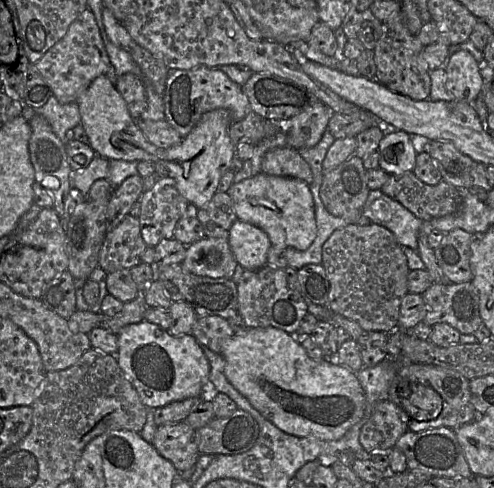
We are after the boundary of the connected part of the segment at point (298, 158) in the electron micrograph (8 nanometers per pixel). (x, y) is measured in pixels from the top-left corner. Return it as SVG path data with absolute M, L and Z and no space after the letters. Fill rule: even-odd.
M288 146L267 151L262 160L261 173L298 178L308 185L313 181L309 164L296 149Z

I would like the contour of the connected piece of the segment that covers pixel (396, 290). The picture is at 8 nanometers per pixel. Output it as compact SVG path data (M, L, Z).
M370 223L368 225L348 224L335 230L322 246L322 262L330 289L328 308L332 313L357 322L365 331L392 332L398 325L400 305L408 293L409 272L403 247L387 228Z

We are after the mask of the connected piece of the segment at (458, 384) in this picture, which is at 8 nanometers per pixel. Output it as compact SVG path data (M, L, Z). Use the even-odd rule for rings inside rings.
M409 363L400 367L395 379L398 380L398 385L399 383L420 383L430 386L442 398L442 411L437 418L424 422L405 420L407 431L417 433L441 427L455 429L476 419L476 411L471 400L470 380L454 370L436 365Z

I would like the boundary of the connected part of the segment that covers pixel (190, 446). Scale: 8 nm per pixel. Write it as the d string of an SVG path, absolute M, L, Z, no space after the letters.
M185 421L158 426L152 444L178 471L194 467L200 456L198 430Z

